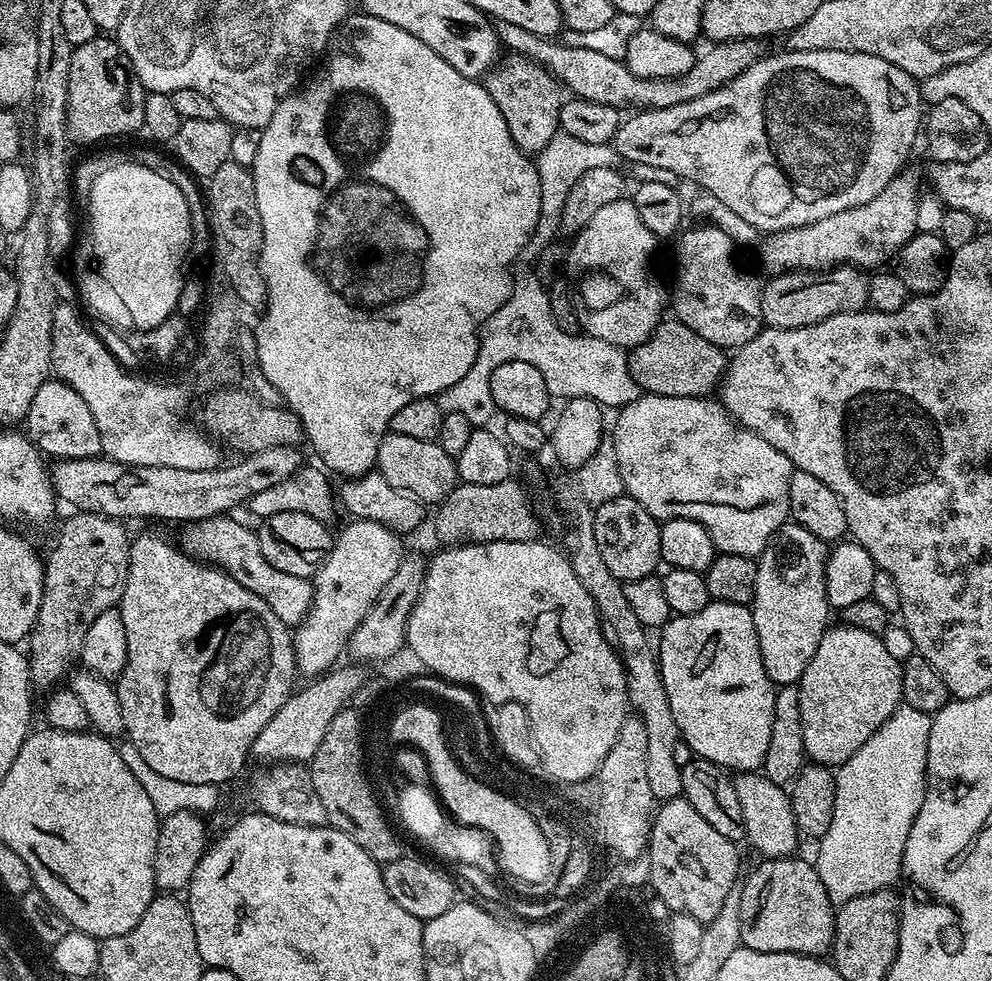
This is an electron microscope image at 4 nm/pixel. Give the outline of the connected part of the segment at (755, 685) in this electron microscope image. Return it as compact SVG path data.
M709 602L698 614L673 615L663 625L663 632L660 644L658 640L660 677L683 743L699 759L719 764L733 773L763 769L766 746L770 746L770 726L774 722L776 688L764 669L751 607Z

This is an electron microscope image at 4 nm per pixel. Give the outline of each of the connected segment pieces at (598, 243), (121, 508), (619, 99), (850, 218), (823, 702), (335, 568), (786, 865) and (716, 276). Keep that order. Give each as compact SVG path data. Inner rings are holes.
M621 198L602 206L581 232L571 237L567 249L566 269L574 285L574 307L579 327L585 333L602 342L610 342L615 348L631 350L637 348L661 323L660 311L666 304L666 292L660 289L648 267L652 264L652 251L658 244L658 237L646 228L646 222L638 215L631 199Z
M270 445L266 449L245 455L245 460L237 462L233 468L217 466L206 470L178 470L170 466L150 466L139 472L119 464L116 460L93 458L91 460L56 460L50 468L52 491L61 501L73 504L73 509L81 512L101 512L104 516L125 518L124 516L153 516L156 520L210 520L214 516L231 513L235 504L242 505L250 497L268 487L277 486L286 478L301 471L304 456L297 445Z
M500 24L499 35L512 44L524 44L523 55L538 62L565 89L568 88L573 97L582 100L597 100L606 106L614 106L621 110L647 110L678 106L682 102L690 102L694 98L702 98L702 94L710 94L723 84L728 84L738 74L745 72L755 60L761 59L761 41L756 38L746 40L721 40L711 45L712 49L703 56L697 55L694 66L686 70L686 74L674 78L638 78L624 65L623 59L602 54L598 50L579 48L576 44L565 42L555 44L555 39L547 36L535 36L530 30L522 30L513 24Z
M901 174L895 176L891 182L887 186L885 186L881 192L874 198L870 198L868 202L863 204L862 206L854 206L850 210L842 210L838 214L834 214L830 218L822 218L818 222L814 222L813 224L800 224L796 228L781 228L779 231L769 231L767 235L760 240L758 244L758 250L760 250L760 264L762 267L768 271L768 274L779 274L782 272L794 272L797 270L827 270L833 266L855 266L861 270L868 270L868 267L871 264L880 264L876 266L884 266L884 264L893 259L899 253L900 247L907 242L907 240L916 235L918 231L918 227L916 224L916 206L918 201L918 193L916 194L916 184L911 180L907 174Z
M851 626L829 627L814 658L806 666L798 685L802 706L802 742L805 757L811 763L839 766L847 762L860 747L896 713L902 704L902 664L890 658L879 635Z
M353 519L341 530L322 563L314 572L312 607L308 615L295 625L292 648L296 651L296 666L308 678L316 678L333 667L339 652L343 653L362 618L382 594L386 582L398 570L402 549L401 537L377 520Z
M792 856L764 858L743 881L740 897L740 938L743 947L759 952L793 952L824 958L831 953L836 913L815 867Z
M707 222L701 223L692 233L681 231L678 236L680 245L676 248L676 289L670 292L670 300L676 303L675 319L682 321L694 334L702 334L706 342L716 344L725 350L735 350L750 342L762 330L762 306L760 305L761 289L740 268L732 265L728 255L734 249L731 238L722 230Z

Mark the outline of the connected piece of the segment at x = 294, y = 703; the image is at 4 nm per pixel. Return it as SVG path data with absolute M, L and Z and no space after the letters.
M348 668L345 672L329 671L319 678L308 682L301 692L292 692L288 700L266 722L266 726L252 743L251 755L264 762L308 762L318 750L330 722L351 701L352 695L366 679L365 673L355 672Z

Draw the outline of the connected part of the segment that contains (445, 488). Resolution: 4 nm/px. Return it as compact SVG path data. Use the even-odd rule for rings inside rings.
M385 432L382 442L378 442L376 468L391 488L406 492L421 502L444 500L458 483L454 457L446 453L436 440L409 438L397 432Z

